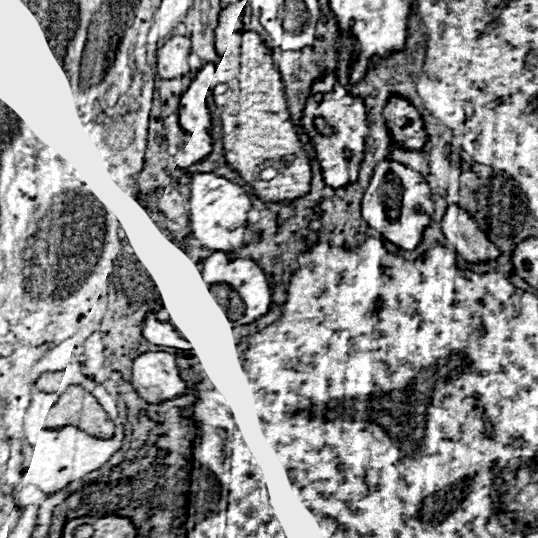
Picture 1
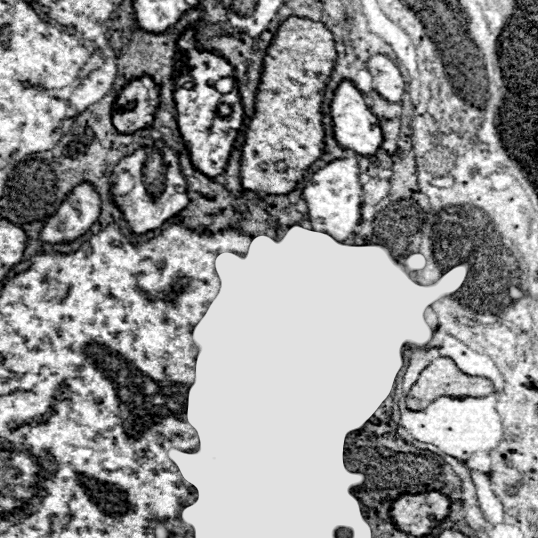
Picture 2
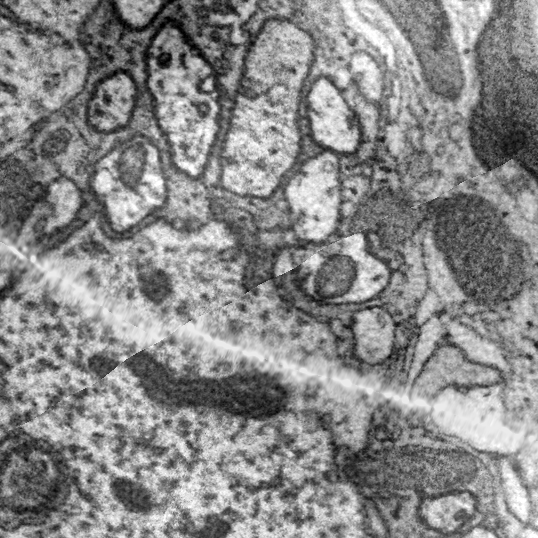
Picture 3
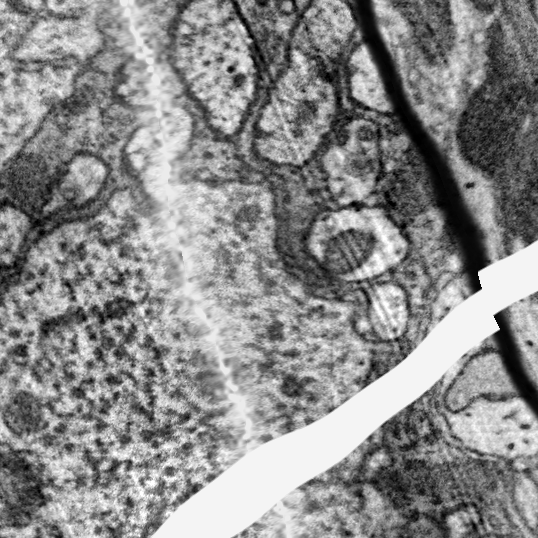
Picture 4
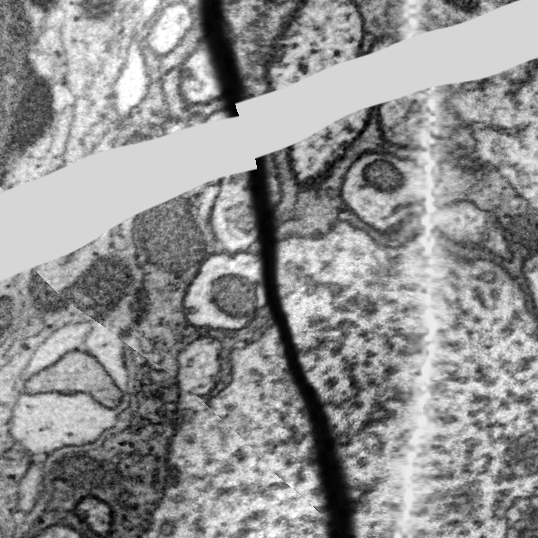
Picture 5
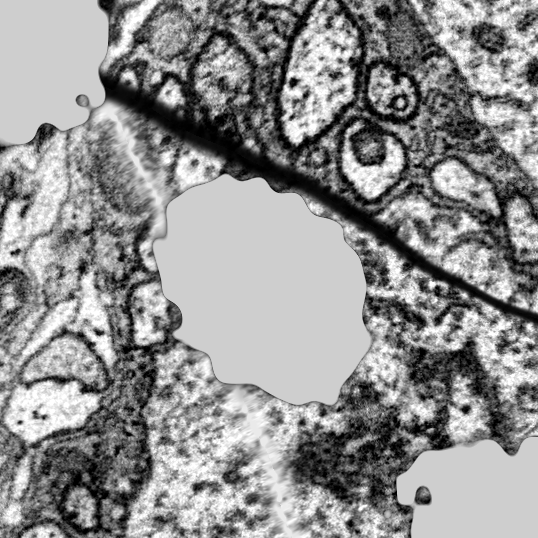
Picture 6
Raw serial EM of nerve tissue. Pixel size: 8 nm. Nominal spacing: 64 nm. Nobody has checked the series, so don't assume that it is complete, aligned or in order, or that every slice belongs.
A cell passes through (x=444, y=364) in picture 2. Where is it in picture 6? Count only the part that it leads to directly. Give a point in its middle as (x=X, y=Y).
(x=68, y=357)

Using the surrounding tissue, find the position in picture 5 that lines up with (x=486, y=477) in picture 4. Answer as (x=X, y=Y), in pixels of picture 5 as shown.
(x=77, y=468)

